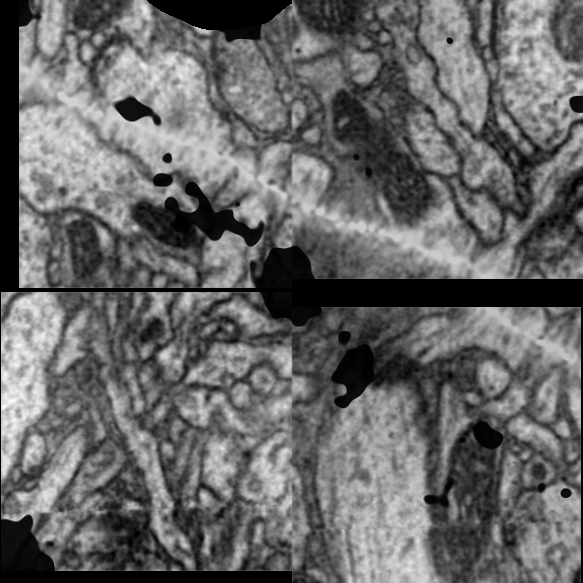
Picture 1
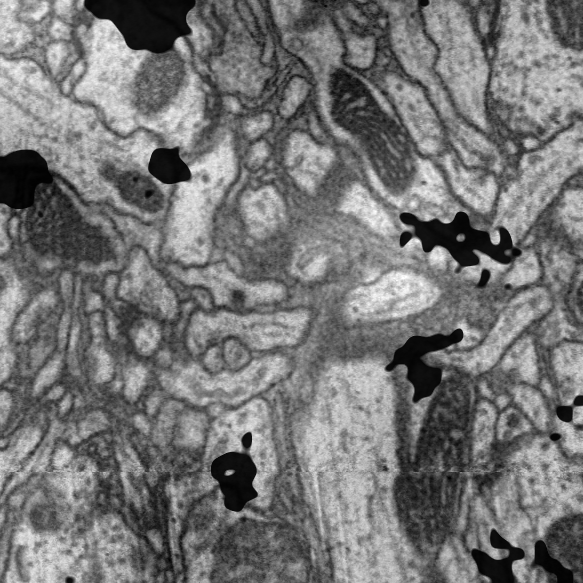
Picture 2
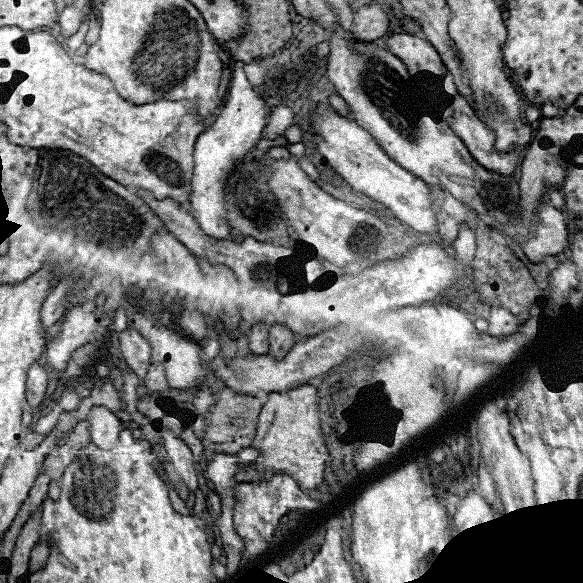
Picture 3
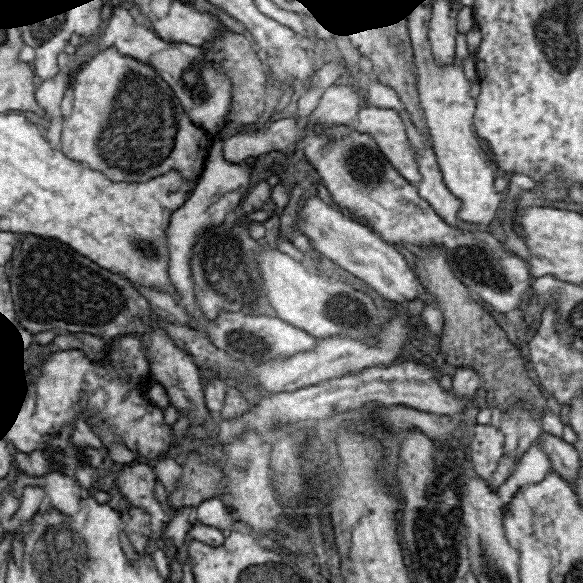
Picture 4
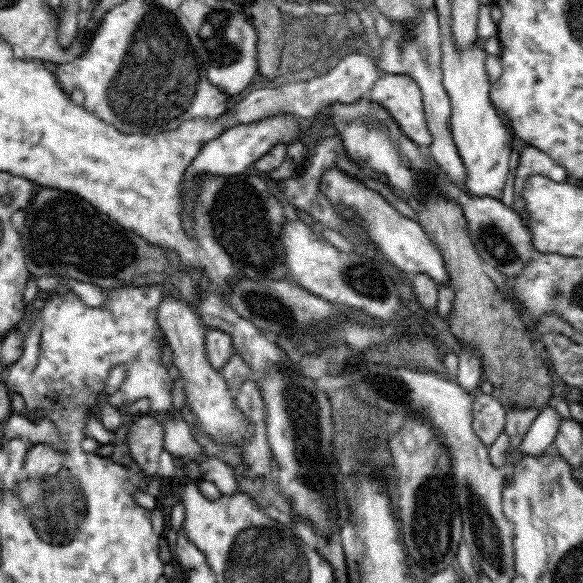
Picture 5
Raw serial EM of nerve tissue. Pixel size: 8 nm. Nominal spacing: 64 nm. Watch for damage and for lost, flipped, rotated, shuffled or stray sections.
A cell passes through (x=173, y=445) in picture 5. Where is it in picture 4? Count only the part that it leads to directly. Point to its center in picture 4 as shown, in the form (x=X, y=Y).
(x=169, y=471)

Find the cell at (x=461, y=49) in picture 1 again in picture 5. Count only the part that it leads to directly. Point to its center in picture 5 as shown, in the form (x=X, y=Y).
(x=481, y=138)

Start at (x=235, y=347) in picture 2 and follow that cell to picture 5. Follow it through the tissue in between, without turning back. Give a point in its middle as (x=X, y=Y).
(x=235, y=372)

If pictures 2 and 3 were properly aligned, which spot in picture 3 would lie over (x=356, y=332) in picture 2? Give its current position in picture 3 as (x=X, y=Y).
(x=384, y=312)

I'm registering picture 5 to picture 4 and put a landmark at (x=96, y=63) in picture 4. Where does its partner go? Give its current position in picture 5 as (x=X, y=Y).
(x=116, y=14)

